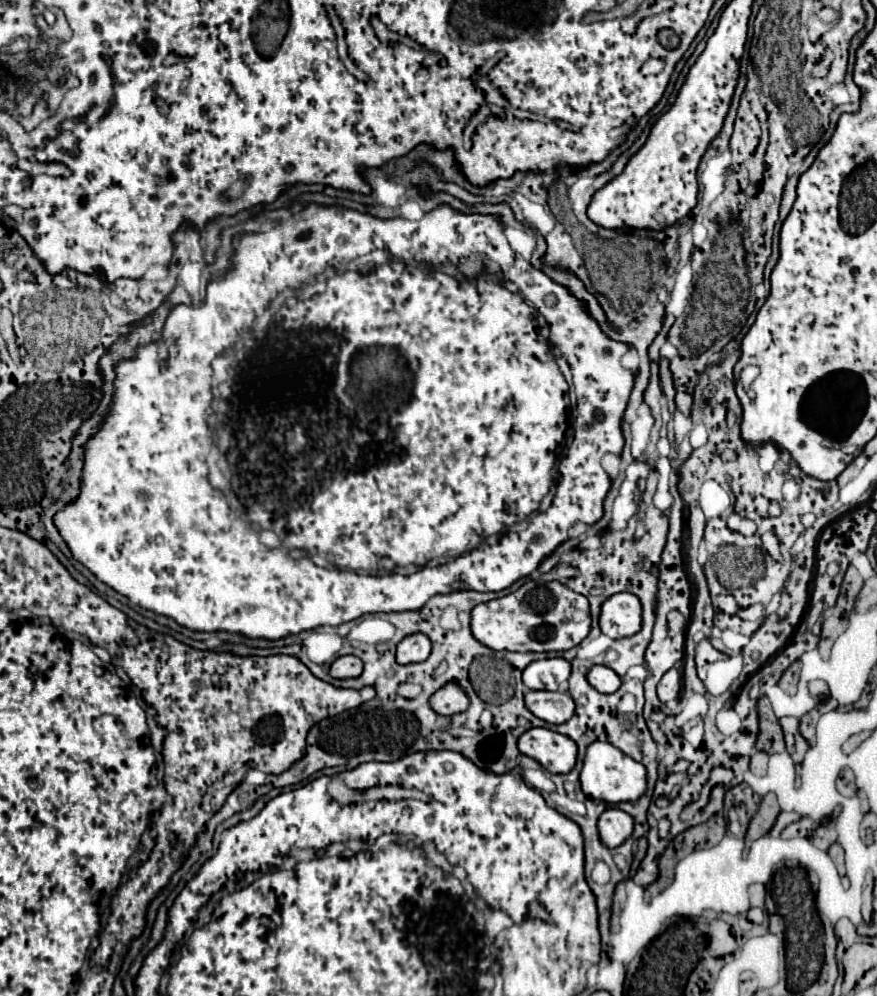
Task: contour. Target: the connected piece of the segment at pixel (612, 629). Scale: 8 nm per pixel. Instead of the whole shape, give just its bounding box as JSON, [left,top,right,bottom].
[601,593,641,639]

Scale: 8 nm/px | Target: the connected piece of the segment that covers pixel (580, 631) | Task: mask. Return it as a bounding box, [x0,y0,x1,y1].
[471,581,591,651]

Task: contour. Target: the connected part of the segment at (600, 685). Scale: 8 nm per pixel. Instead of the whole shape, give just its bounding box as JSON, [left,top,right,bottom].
[587,665,621,693]

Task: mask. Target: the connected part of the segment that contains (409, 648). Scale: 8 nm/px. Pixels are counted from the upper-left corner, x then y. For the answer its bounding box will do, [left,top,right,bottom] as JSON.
[397,633,431,665]

